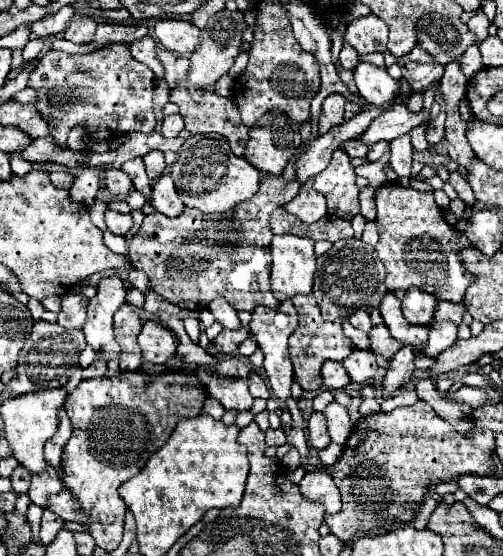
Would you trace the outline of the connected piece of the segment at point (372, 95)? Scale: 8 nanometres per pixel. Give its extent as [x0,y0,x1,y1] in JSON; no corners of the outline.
[355,63,399,107]

